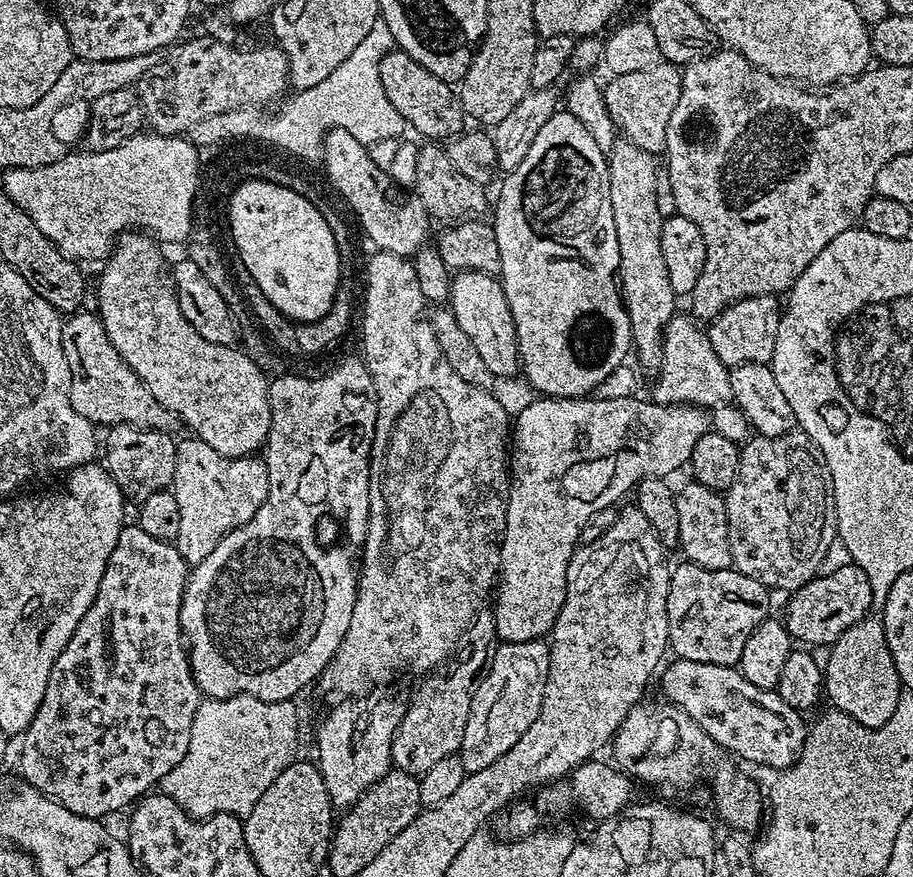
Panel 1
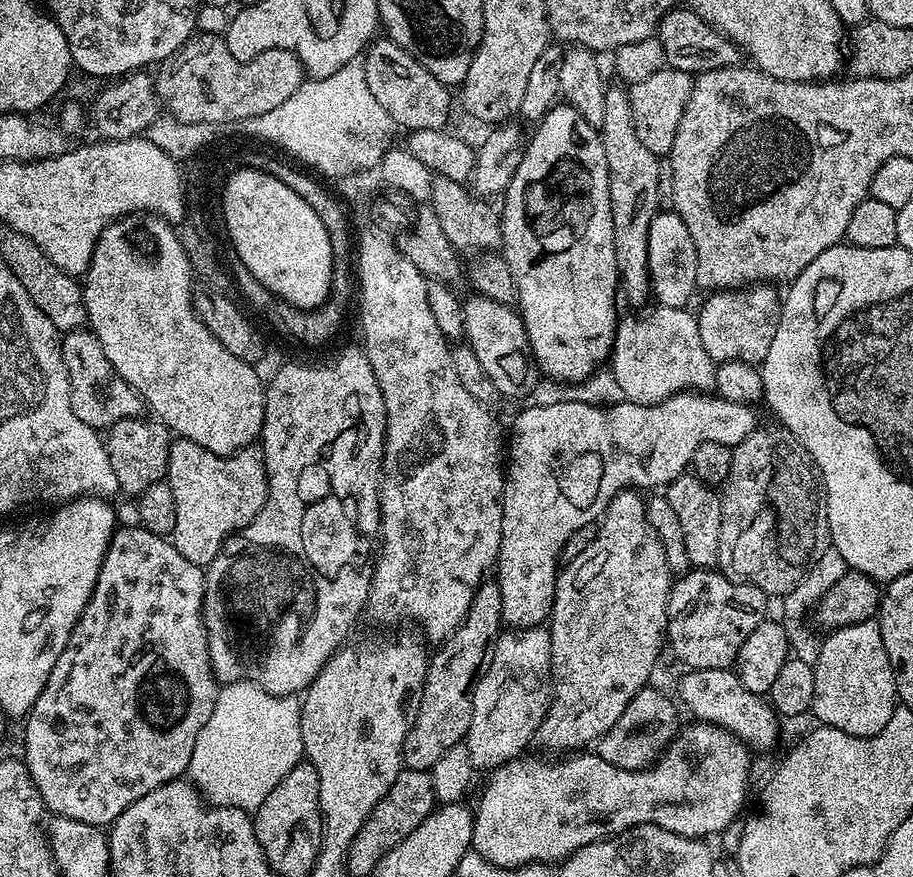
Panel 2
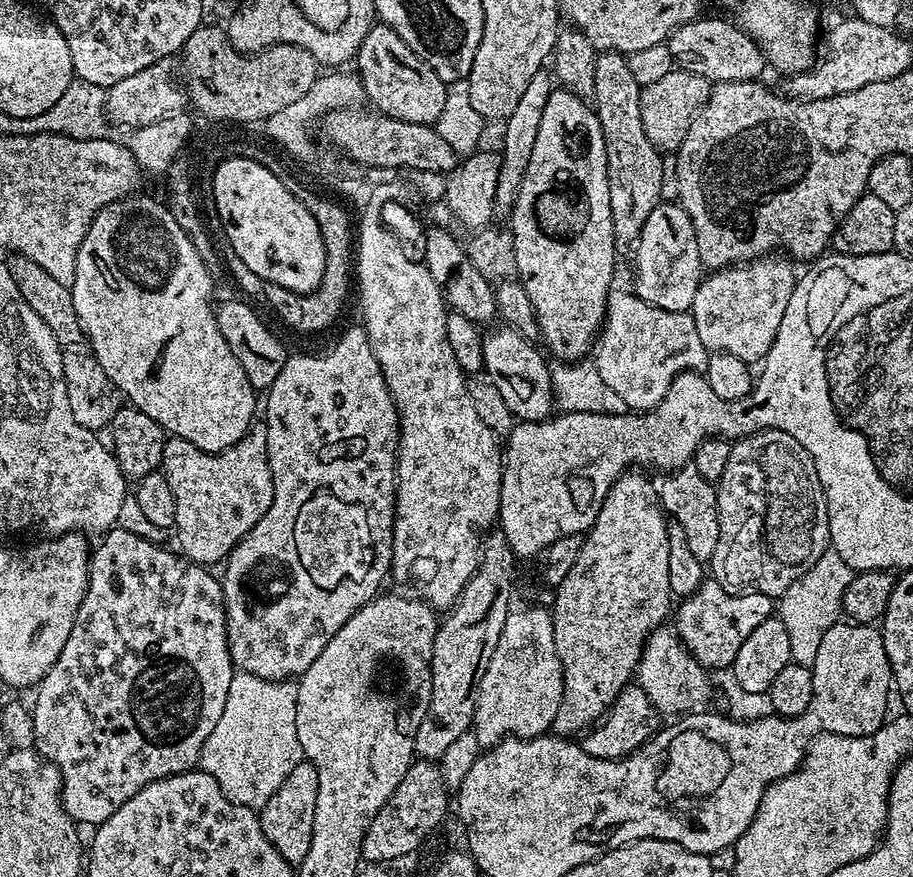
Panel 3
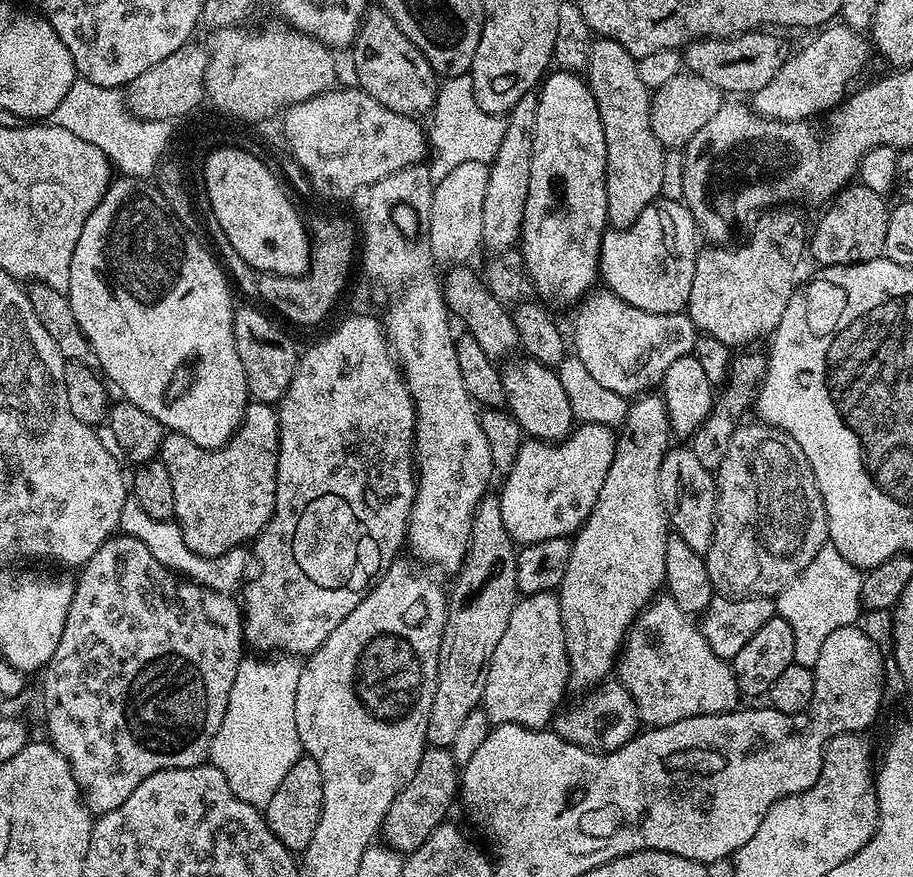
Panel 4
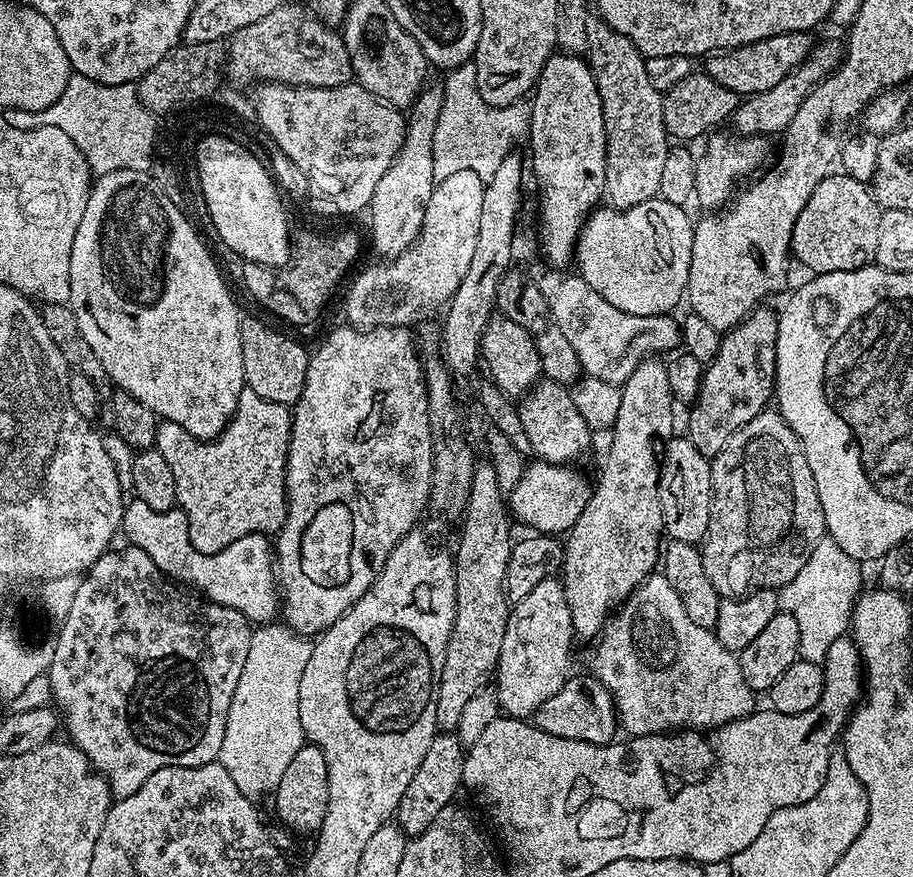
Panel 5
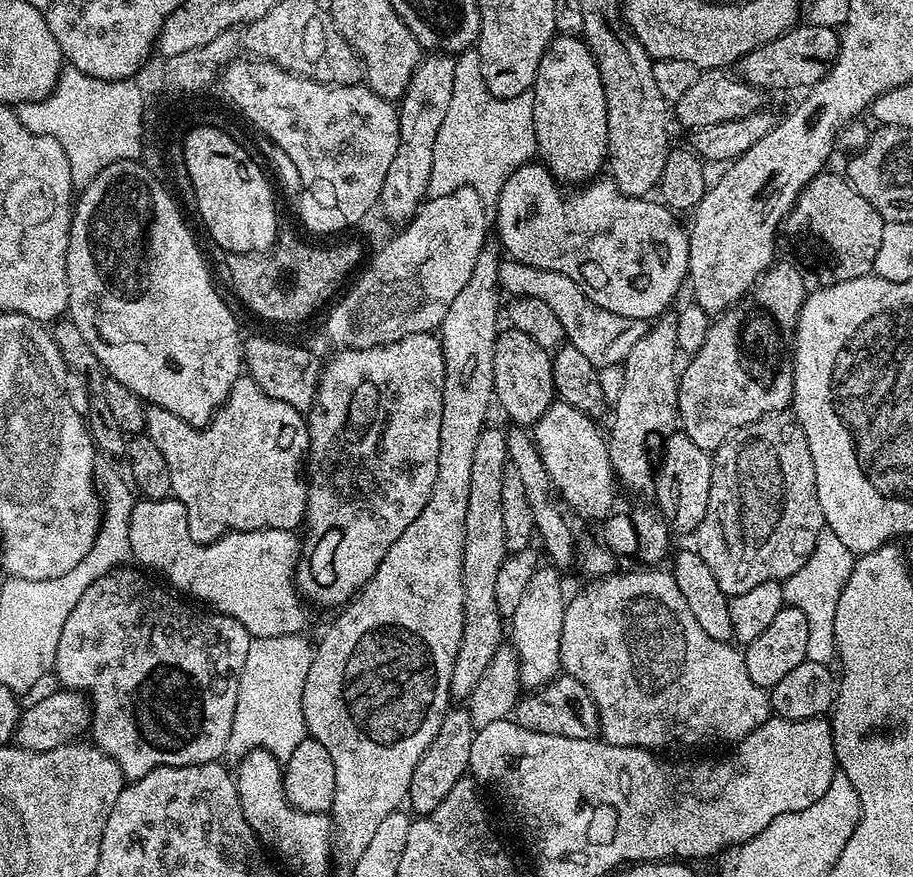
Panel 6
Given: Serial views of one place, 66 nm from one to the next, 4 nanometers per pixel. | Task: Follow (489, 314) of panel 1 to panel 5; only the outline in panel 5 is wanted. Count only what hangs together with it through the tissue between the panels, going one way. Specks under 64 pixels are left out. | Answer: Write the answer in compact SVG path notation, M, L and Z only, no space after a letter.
M541 379L536 387L519 401L518 407L522 430L526 430L526 438L530 438L532 452L541 460L549 460L551 464L571 465L576 462L594 437L579 414L571 391L553 380Z

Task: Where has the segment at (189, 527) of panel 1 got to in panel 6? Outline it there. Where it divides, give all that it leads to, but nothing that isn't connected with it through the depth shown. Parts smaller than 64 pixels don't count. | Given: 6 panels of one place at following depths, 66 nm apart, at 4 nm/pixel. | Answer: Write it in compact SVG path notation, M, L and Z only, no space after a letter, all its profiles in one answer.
M242 374L234 382L226 402L212 415L212 420L203 428L190 426L182 422L178 414L170 414L170 410L162 410L155 406L145 407L144 413L146 414L144 432L150 438L150 442L154 442L158 450L162 450L162 458L166 458L166 466L170 466L172 496L180 500L182 506L186 506L186 522L190 526L190 538L194 538L194 542L209 544L227 532L261 532L264 528L280 528L283 532L292 532L301 527L308 505L308 486L302 475L302 465L308 455L308 422L301 409L286 406L286 402L278 402L278 398L270 398L270 394L266 394L262 386L258 386L258 382L254 382L251 376Z

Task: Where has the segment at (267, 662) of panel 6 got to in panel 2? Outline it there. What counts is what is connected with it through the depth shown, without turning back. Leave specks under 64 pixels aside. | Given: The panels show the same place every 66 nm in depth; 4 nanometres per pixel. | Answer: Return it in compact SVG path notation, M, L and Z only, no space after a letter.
M245 680L223 685L217 691L216 705L210 718L206 718L206 726L202 726L202 734L198 734L198 742L194 742L194 754L186 773L187 779L209 805L241 808L252 814L266 802L270 790L305 759L300 705L296 696L275 696Z

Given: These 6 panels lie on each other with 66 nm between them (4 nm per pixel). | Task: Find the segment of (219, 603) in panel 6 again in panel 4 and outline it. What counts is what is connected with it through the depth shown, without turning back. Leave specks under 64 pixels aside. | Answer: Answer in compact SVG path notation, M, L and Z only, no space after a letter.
M134 498L125 500L122 506L119 531L130 538L138 538L138 542L142 542L142 546L146 546L146 550L150 550L150 554L154 554L154 558L158 558L158 562L162 562L162 566L166 566L181 577L194 581L195 584L201 584L204 588L232 594L235 593L236 587L237 591L245 583L244 571L248 568L249 552L247 547L232 548L221 556L194 554L194 550L190 550L190 546L186 546L186 542L182 538L182 530L175 519L150 518L150 514L146 514L146 510L142 510L142 506L138 506L138 502Z

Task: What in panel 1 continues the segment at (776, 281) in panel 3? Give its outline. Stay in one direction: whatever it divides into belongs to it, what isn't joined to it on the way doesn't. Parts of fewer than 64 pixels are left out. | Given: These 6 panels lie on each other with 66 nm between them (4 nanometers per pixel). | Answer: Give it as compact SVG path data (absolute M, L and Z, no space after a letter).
M775 296L746 298L724 309L711 321L707 325L706 335L714 354L718 354L718 358L730 370L743 364L771 365L781 315L782 304Z

